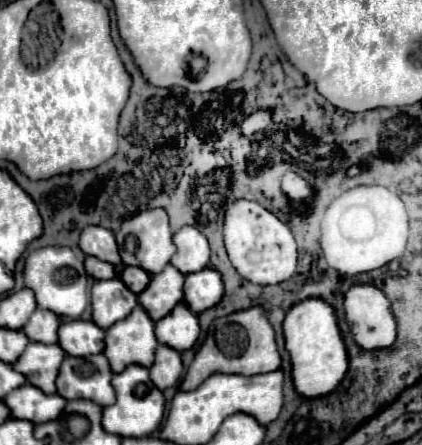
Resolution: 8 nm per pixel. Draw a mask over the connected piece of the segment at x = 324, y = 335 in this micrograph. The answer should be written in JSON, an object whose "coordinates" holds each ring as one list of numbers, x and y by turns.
{"coordinates":[[309,297,297,303,283,321,285,347,289,349,293,363,293,383,295,389,305,397,319,397,331,393,338,387,347,373,349,359,347,349,337,325,335,309,319,297]]}

